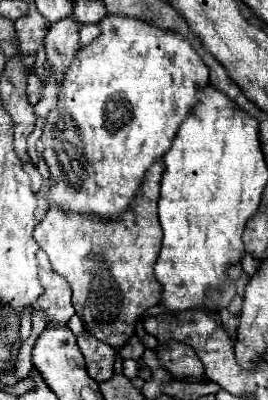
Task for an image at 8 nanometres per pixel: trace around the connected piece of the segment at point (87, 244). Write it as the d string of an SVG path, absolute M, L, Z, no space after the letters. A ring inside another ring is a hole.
M159 160L145 174L139 196L133 208L123 214L121 222L103 222L75 214L67 216L59 208L51 208L33 232L39 248L47 252L53 272L69 282L73 306L85 330L113 348L125 346L135 336L137 320L145 310L159 304L161 298L161 284L153 274L163 238L157 214L161 174L163 162Z

